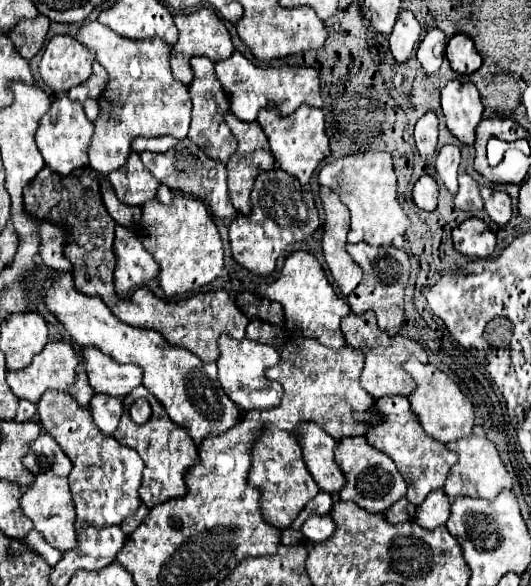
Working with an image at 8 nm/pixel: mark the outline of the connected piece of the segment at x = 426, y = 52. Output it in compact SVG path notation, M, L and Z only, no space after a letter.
M440 29L428 31L422 43L418 45L416 57L428 75L440 69L442 59L444 59L444 49L446 49L446 35Z

